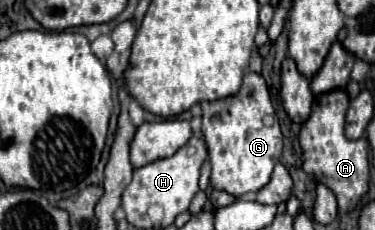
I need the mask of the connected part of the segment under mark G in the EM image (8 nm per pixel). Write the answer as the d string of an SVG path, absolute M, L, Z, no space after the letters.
M244 73L242 87L236 95L216 101L202 101L202 133L208 145L208 157L212 165L210 183L218 191L226 191L240 197L248 191L260 191L274 165L282 155L282 133L270 101L268 87L262 75Z

